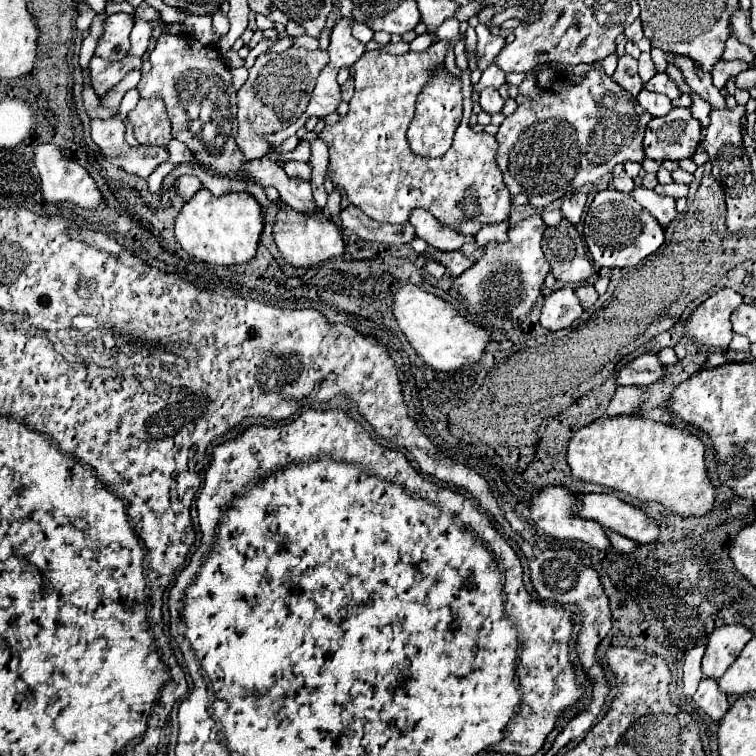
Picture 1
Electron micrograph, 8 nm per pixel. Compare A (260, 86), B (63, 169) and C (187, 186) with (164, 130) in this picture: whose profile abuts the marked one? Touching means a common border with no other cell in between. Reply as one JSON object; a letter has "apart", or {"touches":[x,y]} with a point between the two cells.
{"A":"apart","B":"apart","C":"apart"}

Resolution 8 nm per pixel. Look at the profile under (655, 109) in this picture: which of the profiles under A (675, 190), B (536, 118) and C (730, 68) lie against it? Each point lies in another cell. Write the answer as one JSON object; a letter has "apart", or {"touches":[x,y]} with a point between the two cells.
{"A":"apart","B":{"touches":[643,107]},"C":"apart"}

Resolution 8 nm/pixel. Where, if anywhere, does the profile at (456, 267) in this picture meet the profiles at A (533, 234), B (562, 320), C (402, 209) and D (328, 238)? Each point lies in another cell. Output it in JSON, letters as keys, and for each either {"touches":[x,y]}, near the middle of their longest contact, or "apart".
{"A":{"touches":[464,270]},"B":"apart","C":"apart","D":"apart"}

